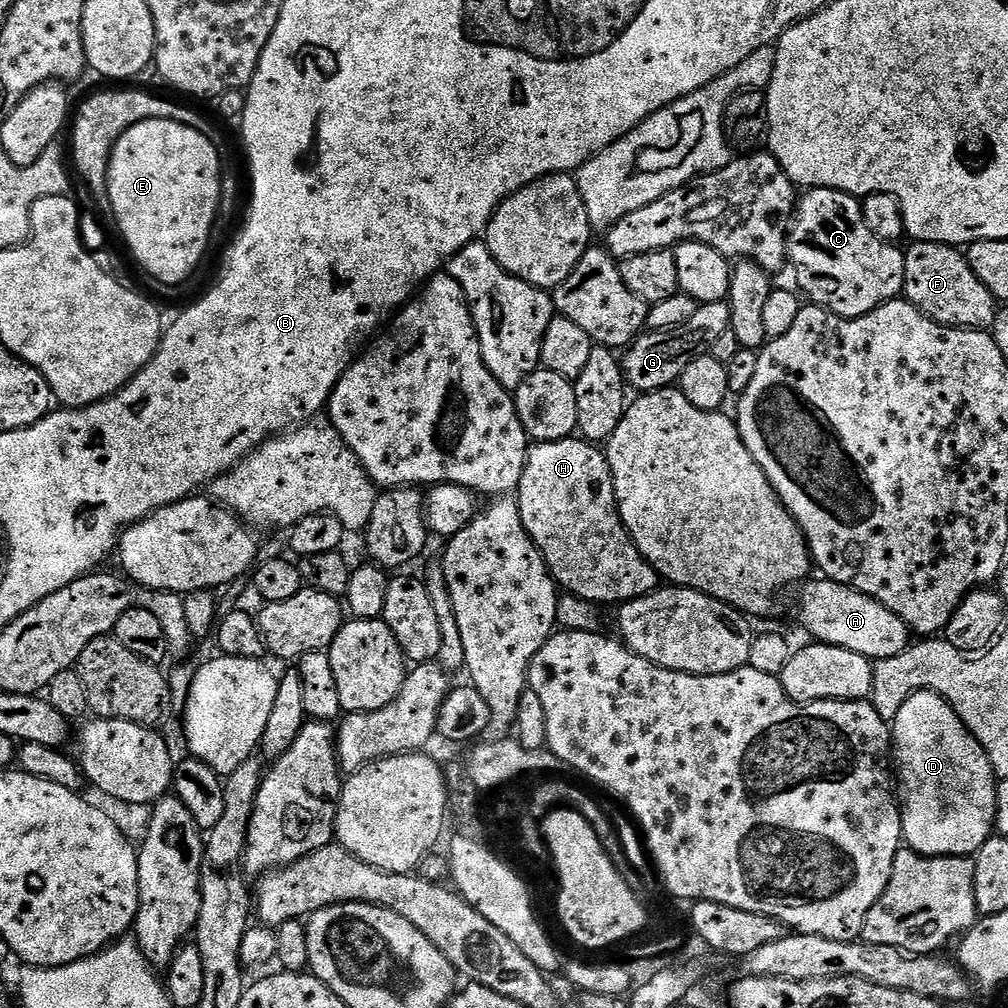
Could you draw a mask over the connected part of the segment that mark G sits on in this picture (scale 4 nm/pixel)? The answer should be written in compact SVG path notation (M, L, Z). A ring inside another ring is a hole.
M710 302L699 305L694 314L679 328L645 330L628 345L622 356L624 379L629 389L637 388L637 393L657 392L673 387L680 379L680 372L694 358L711 353L714 342L722 338L732 327L730 306L726 302Z

